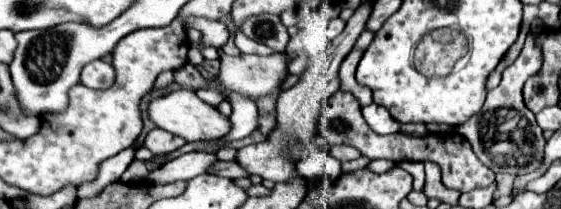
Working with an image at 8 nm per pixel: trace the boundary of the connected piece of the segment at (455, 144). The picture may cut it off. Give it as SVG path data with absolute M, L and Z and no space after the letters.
M336 92L322 108L322 116L318 120L318 132L328 144L350 144L362 152L362 156L368 156L372 160L384 158L390 162L400 160L418 160L418 162L436 162L442 168L442 184L446 188L454 188L458 192L470 192L476 188L486 188L494 182L494 172L476 158L470 144L460 136L408 136L402 132L380 136L370 130L366 120L362 118L362 108L358 106L358 100L352 98L348 92Z

